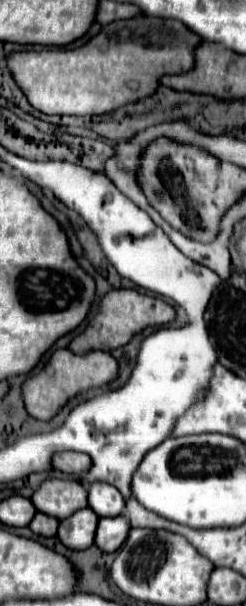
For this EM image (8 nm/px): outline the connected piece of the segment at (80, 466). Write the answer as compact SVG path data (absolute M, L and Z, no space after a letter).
M57 452L51 460L53 468L65 474L83 474L91 468L91 458L81 452Z

